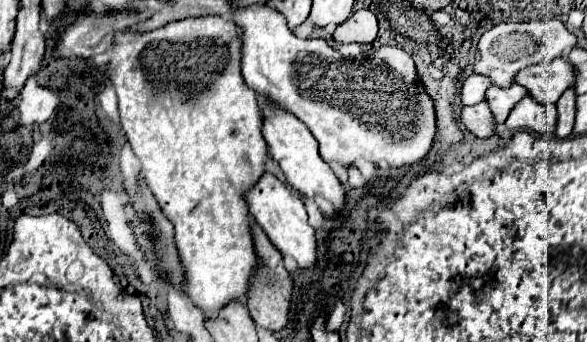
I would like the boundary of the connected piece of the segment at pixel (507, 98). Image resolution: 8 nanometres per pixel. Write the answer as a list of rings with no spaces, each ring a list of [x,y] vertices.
[[[492,85],[488,91],[486,91],[486,99],[494,111],[494,117],[500,119],[500,125],[506,121],[508,117],[508,111],[514,109],[514,105],[524,99],[528,93],[526,89],[522,89],[522,85],[512,85],[508,89],[504,87],[496,87]]]

